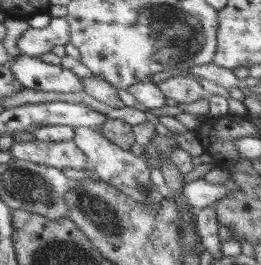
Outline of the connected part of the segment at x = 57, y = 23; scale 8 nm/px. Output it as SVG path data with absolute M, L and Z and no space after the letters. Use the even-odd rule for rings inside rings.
M52 18L44 28L29 27L17 40L17 46L23 54L39 58L57 45L69 43L71 37L69 24L64 18Z

